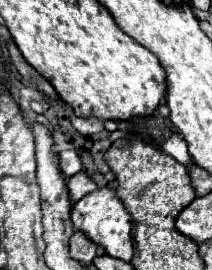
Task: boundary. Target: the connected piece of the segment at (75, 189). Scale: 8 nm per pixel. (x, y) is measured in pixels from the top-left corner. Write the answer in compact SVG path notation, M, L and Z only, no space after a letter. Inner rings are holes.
M78 172L78 174L74 174L74 176L70 178L70 182L68 182L68 190L70 190L72 200L78 202L82 196L86 196L86 194L92 192L92 190L96 190L96 184L94 184L84 172Z

